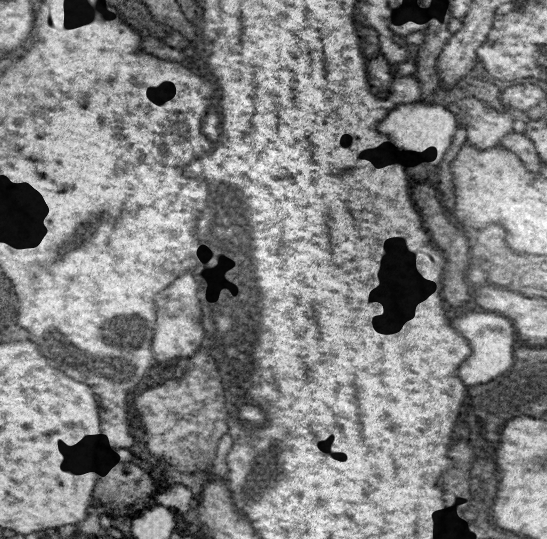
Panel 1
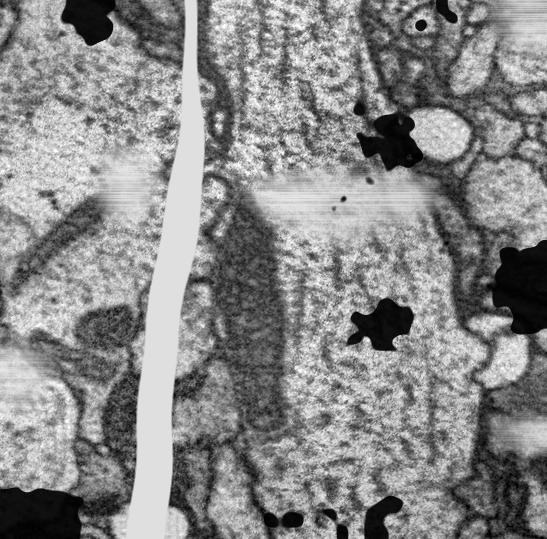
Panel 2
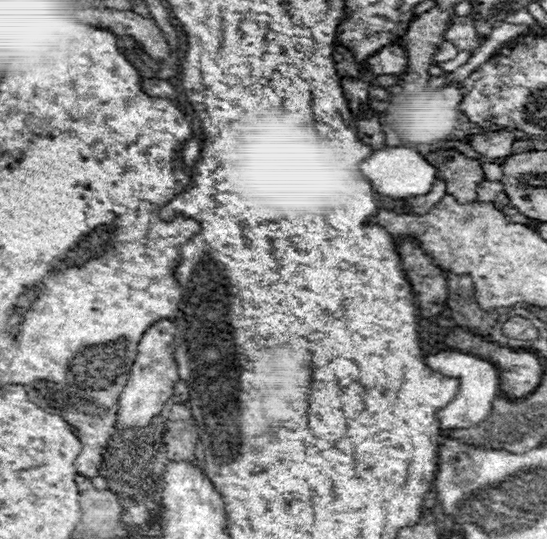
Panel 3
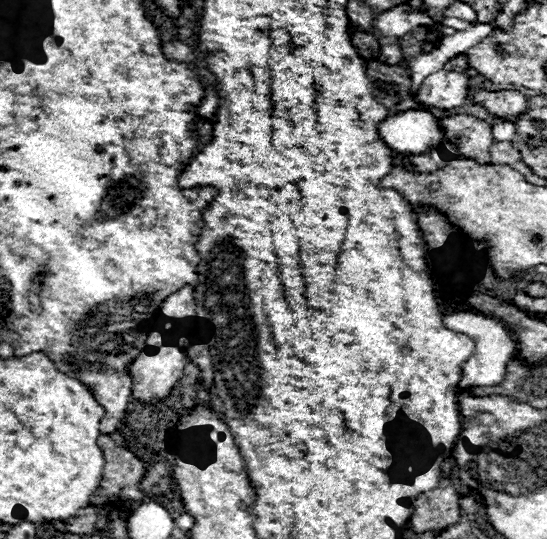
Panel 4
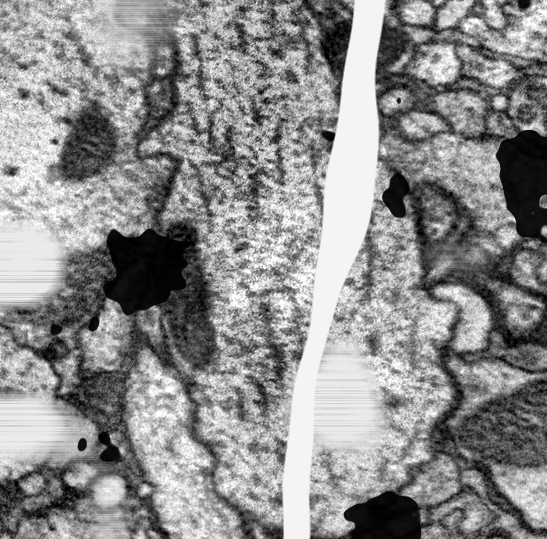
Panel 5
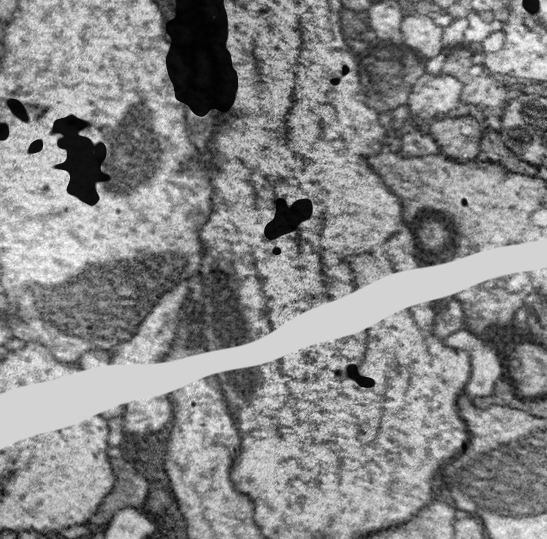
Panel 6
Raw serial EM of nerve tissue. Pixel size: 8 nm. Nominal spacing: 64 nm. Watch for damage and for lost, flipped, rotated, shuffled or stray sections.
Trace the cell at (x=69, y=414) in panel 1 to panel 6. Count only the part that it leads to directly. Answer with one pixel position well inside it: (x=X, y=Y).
(x=50, y=458)

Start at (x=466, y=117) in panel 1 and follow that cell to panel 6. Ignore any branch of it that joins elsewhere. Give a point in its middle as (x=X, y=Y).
(x=459, y=138)

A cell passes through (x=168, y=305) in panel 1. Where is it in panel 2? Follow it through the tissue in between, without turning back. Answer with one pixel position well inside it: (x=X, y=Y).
(x=191, y=341)

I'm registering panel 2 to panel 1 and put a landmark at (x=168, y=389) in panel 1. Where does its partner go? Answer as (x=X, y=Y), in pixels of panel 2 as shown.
(x=184, y=391)

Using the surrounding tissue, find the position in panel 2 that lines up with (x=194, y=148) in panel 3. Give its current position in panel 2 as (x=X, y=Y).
(x=220, y=111)

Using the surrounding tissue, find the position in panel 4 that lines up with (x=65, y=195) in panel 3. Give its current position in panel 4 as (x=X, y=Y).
(x=82, y=159)

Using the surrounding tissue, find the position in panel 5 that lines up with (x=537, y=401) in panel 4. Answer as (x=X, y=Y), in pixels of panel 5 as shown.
(x=531, y=369)

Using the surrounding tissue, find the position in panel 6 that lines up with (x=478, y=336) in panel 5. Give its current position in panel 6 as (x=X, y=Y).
(x=493, y=383)

